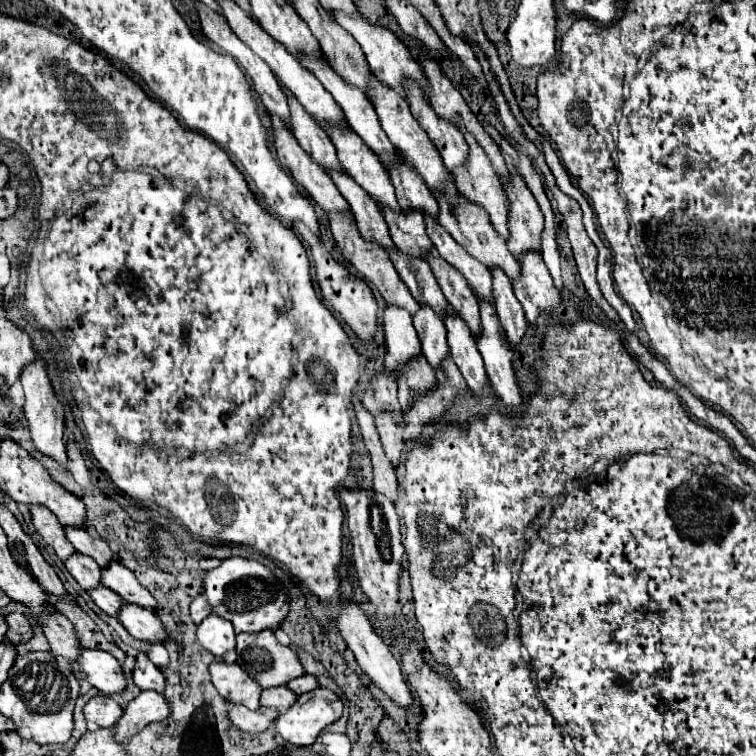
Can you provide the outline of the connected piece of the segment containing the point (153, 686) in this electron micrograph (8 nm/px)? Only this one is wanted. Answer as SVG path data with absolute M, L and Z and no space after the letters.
M143 652L137 656L137 664L135 664L135 670L133 670L133 680L141 690L163 692L163 688L165 688L163 672Z

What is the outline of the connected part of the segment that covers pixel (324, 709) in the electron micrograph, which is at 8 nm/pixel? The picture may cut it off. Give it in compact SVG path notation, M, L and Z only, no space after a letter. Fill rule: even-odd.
M315 688L297 698L297 702L273 722L283 740L295 746L311 746L321 730L339 720L343 714L343 702L335 692Z

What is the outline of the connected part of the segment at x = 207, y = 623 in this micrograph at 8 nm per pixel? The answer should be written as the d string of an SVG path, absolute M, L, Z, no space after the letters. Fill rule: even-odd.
M215 614L207 616L199 624L197 640L207 652L211 652L215 656L223 656L225 652L235 650L235 632L233 632L231 622L223 620Z

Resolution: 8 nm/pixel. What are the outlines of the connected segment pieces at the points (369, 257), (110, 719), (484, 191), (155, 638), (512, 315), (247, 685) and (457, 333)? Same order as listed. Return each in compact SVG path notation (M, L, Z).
M335 214L335 218L329 218L329 226L331 226L333 238L337 240L337 244L341 248L341 254L359 272L359 276L365 278L367 282L373 282L377 286L377 290L381 292L381 296L385 298L387 304L403 308L403 310L407 310L413 316L419 310L419 304L411 298L411 292L407 290L407 286L403 286L403 280L399 278L391 258L387 258L387 254L383 254L379 250L379 246L367 246L367 242L363 242L357 226L353 222L347 222L347 218L339 218L339 214Z
M97 694L85 704L83 712L85 712L85 718L95 722L97 726L111 728L119 720L119 712L123 712L123 710L111 696Z
M463 134L467 138L467 144L471 146L471 166L467 170L459 170L455 174L455 182L459 182L459 192L473 204L485 208L489 214L491 226L495 232L509 240L509 200L503 192L503 184L499 178L495 178L495 170L491 170L491 164L487 162L487 156L475 142L471 142L471 134Z
M121 600L117 620L137 640L143 640L143 642L161 642L161 640L165 640L163 638L163 624L159 624L155 620L153 610L147 610L147 608L141 608L137 604Z
M499 270L491 272L493 274L493 290L495 290L495 306L499 320L505 328L505 334L511 342L511 346L519 346L521 340L527 334L527 320L521 308L521 302L515 298L511 282L499 274Z
M213 662L209 666L211 682L217 688L217 692L233 704L243 704L249 710L259 708L259 686L255 686L255 680L249 678L237 664L225 664L225 662Z
M451 312L447 318L443 318L447 328L447 342L451 346L451 358L459 366L463 378L467 380L467 386L473 394L481 396L487 386L487 376L483 370L483 358L477 350L475 340L471 338L471 332L461 322L461 318Z

